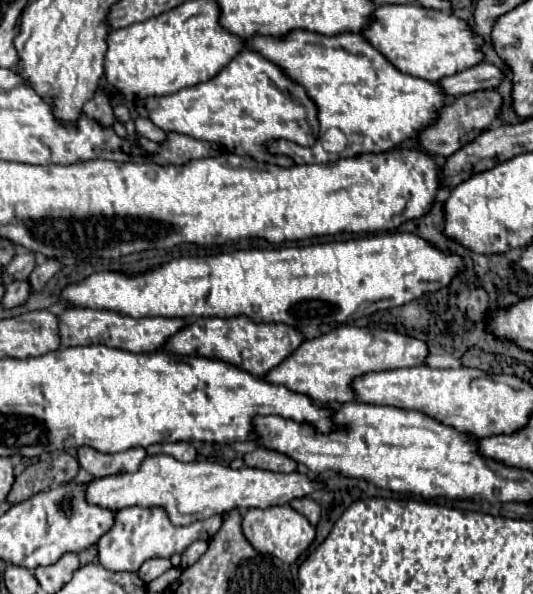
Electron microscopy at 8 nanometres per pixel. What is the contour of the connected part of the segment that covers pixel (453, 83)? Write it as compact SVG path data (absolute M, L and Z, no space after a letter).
M480 63L480 65L474 65L472 69L466 69L464 73L456 73L456 77L446 77L438 83L448 95L460 97L482 89L496 89L502 81L504 81L502 69L498 69L492 63Z

